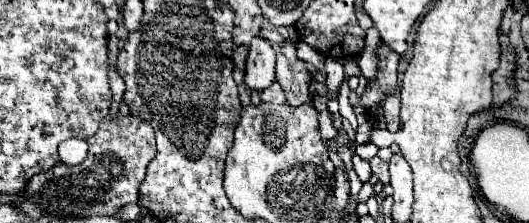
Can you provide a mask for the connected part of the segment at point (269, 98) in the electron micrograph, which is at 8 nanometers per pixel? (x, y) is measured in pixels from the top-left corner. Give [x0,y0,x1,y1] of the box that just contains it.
[260,83,286,105]

